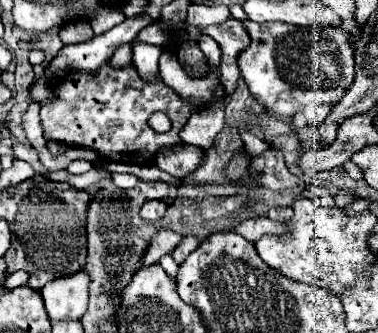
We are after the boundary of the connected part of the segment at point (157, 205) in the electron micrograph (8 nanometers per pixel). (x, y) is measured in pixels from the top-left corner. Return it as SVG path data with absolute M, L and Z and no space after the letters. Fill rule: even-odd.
M153 199L153 201L149 203L149 207L143 207L143 209L141 209L141 217L147 219L147 221L157 221L157 219L163 217L165 209L167 209L167 203L165 203L165 201Z

